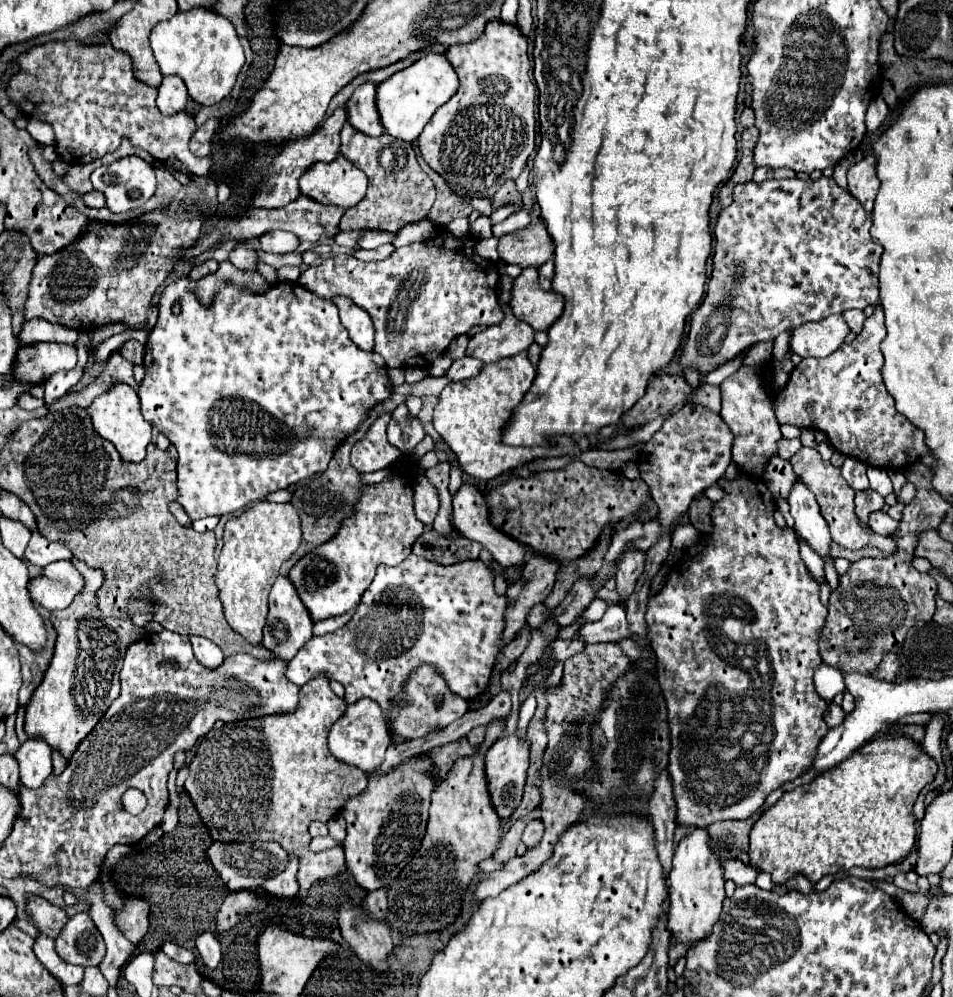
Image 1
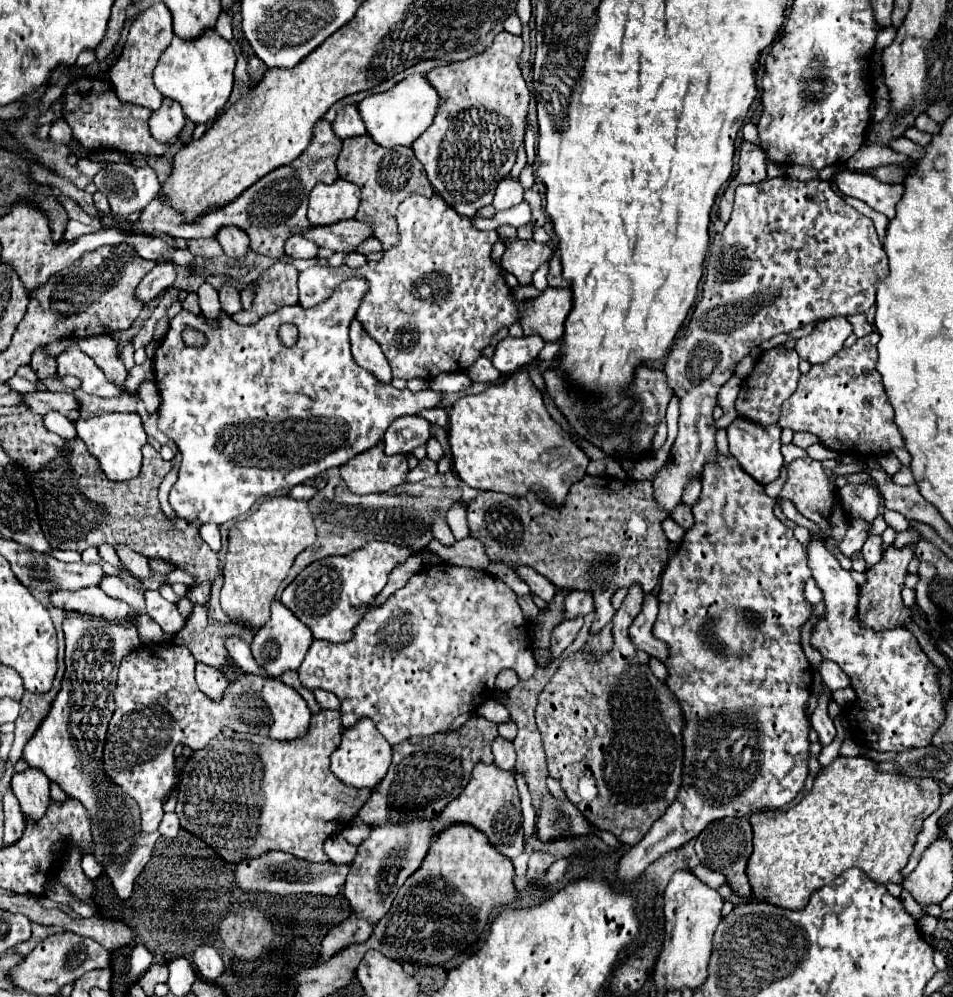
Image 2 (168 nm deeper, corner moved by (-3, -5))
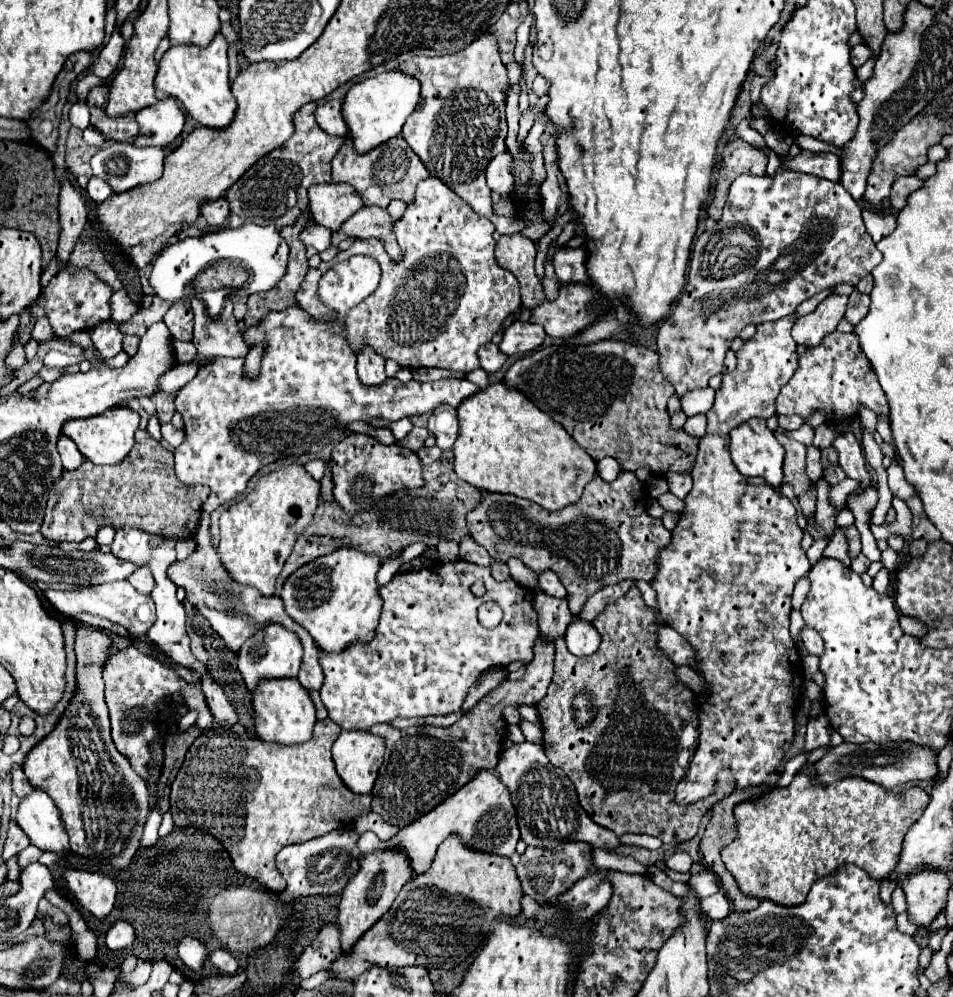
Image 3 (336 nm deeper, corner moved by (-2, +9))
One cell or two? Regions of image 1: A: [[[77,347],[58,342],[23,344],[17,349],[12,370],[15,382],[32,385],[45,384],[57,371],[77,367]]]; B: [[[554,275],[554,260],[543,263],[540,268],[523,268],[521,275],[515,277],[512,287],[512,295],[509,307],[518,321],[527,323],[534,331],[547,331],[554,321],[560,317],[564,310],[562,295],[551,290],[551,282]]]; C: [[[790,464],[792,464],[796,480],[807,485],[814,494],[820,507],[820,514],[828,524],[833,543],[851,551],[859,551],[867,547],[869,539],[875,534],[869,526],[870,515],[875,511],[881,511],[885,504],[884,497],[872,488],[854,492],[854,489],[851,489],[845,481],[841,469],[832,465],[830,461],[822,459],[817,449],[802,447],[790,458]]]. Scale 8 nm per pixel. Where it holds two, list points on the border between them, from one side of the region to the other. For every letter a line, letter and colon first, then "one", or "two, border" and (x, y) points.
A: one
B: two, border (537, 268), (539, 284), (545, 290), (550, 290)
C: two, border (855, 492), (853, 496), (854, 512), (860, 523), (868, 526)

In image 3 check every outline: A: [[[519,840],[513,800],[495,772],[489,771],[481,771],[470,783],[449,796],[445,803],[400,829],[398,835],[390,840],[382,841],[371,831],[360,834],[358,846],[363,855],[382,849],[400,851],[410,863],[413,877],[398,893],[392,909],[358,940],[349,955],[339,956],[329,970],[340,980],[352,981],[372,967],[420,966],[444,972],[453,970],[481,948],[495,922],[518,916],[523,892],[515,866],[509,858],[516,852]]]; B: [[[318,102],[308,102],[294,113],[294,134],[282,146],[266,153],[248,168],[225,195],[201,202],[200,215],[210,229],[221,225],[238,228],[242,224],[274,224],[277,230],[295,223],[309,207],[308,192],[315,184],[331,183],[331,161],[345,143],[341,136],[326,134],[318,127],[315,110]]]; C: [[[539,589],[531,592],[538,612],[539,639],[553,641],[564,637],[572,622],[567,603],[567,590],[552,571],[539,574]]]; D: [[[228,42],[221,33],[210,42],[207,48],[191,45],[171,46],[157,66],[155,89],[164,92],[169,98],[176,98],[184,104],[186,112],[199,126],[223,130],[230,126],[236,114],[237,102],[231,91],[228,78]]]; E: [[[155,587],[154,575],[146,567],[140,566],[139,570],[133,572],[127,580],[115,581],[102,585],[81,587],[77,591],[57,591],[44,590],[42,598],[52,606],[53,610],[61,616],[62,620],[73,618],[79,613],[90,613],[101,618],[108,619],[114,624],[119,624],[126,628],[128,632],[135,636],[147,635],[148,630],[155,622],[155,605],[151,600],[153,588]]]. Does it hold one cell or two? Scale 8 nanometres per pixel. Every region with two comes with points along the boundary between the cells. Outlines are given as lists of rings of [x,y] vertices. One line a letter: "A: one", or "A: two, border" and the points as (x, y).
A: two, border (508, 858), (472, 850), (452, 834), (437, 848), (427, 869), (413, 876)
B: two, border (225, 195), (224, 197), (229, 209), (229, 214), (224, 221), (225, 224)
C: two, border (539, 589), (555, 598), (566, 598)
D: one
E: two, border (126, 580), (141, 593), (148, 595)

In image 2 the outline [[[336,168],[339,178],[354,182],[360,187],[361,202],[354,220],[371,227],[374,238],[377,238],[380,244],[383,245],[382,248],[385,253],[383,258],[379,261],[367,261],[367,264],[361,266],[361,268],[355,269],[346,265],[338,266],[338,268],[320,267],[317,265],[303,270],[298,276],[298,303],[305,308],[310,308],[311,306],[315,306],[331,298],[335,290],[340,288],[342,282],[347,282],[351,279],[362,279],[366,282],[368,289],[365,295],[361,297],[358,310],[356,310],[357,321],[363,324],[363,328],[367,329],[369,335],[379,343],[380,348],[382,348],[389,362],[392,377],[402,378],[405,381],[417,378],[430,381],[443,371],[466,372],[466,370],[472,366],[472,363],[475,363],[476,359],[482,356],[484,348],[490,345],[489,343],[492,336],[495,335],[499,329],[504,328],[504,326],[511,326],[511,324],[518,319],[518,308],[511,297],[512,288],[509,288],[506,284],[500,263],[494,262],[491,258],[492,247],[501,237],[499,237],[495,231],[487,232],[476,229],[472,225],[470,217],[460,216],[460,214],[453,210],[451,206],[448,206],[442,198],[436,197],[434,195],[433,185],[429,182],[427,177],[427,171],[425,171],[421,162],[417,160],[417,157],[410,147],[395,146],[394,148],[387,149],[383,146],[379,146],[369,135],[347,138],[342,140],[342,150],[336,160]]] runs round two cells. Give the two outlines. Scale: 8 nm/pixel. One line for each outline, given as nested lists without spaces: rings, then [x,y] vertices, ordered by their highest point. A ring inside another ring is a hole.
[[[359,136],[342,140],[342,150],[336,160],[339,178],[354,182],[361,190],[361,202],[354,220],[368,225],[374,238],[383,245],[383,251],[399,243],[400,230],[397,224],[397,209],[409,196],[420,195],[432,198],[434,189],[427,171],[417,160],[412,148],[395,146],[387,149],[379,146],[371,136]]]
[[[420,195],[409,196],[397,209],[397,224],[400,230],[399,243],[390,250],[386,250],[383,258],[379,261],[367,261],[365,266],[361,268],[350,268],[343,265],[338,268],[332,267],[309,267],[307,270],[303,270],[298,276],[298,303],[305,308],[310,308],[321,302],[331,298],[335,290],[340,288],[342,282],[350,281],[351,279],[362,279],[366,282],[368,289],[365,295],[361,297],[358,310],[356,310],[357,321],[363,324],[363,328],[367,329],[369,335],[375,339],[380,348],[385,353],[385,357],[389,362],[389,367],[392,371],[392,377],[402,378],[405,381],[412,379],[433,380],[435,376],[438,376],[440,372],[466,372],[472,366],[472,363],[476,362],[476,359],[482,356],[482,351],[486,346],[489,346],[490,339],[499,329],[511,326],[518,319],[518,308],[512,301],[512,288],[509,288],[506,284],[506,280],[503,277],[502,268],[500,263],[496,263],[491,258],[491,250],[495,242],[501,237],[498,236],[495,231],[482,231],[476,229],[472,225],[470,217],[460,216],[457,211],[453,210],[451,206],[448,206],[442,198],[433,195],[432,198],[423,197]]]

